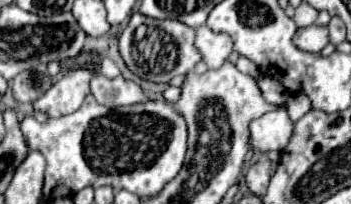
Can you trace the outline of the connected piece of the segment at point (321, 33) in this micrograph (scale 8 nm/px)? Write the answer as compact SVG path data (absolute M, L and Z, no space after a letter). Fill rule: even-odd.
M309 25L309 27L297 29L293 43L301 51L319 53L329 43L329 31L327 31L327 27L321 27L321 25Z

